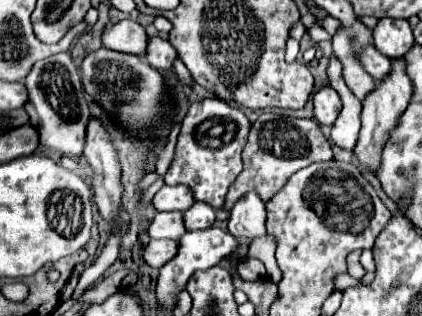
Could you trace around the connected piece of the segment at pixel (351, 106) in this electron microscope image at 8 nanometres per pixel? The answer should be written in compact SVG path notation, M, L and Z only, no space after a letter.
M334 55L330 57L328 77L330 77L330 85L338 91L340 99L342 99L342 111L332 127L332 141L342 149L352 151L354 143L358 139L358 131L360 131L362 103L358 99L354 99L354 95L344 85L344 81L340 77L340 65L338 65L338 59Z

